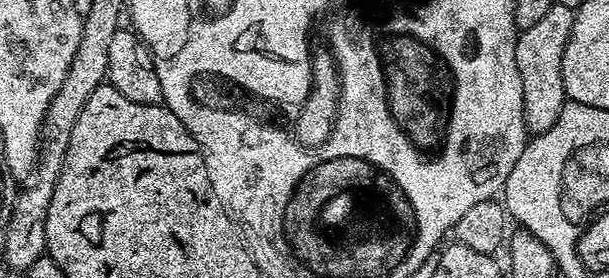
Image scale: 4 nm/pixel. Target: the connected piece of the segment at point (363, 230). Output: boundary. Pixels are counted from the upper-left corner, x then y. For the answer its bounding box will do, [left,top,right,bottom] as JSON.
[273,85,419,243]

